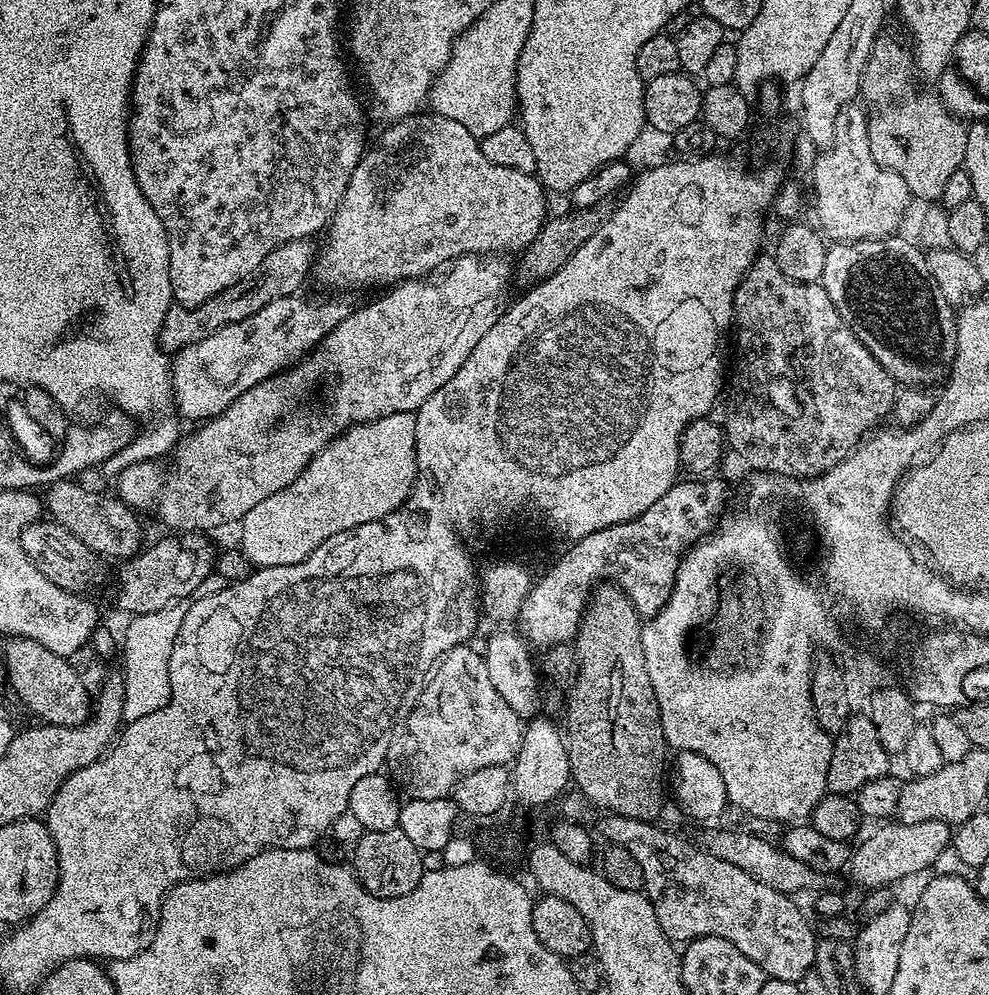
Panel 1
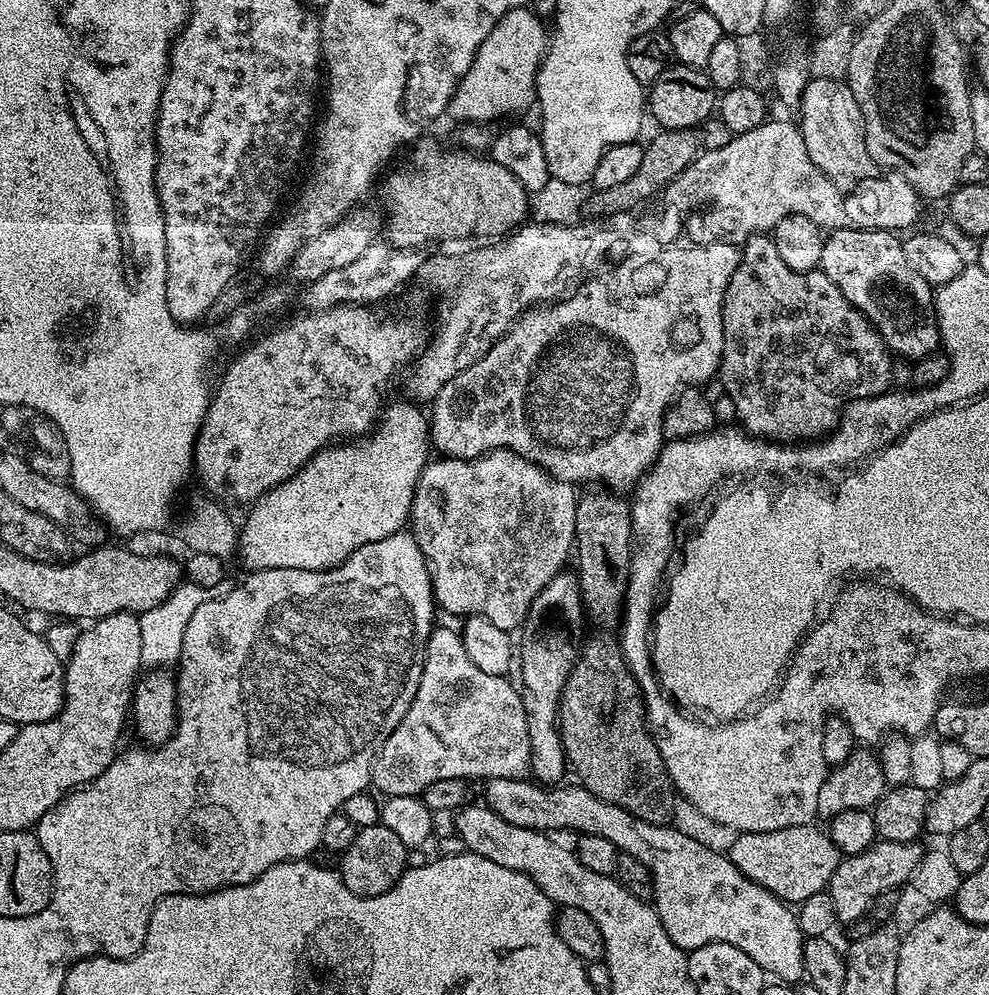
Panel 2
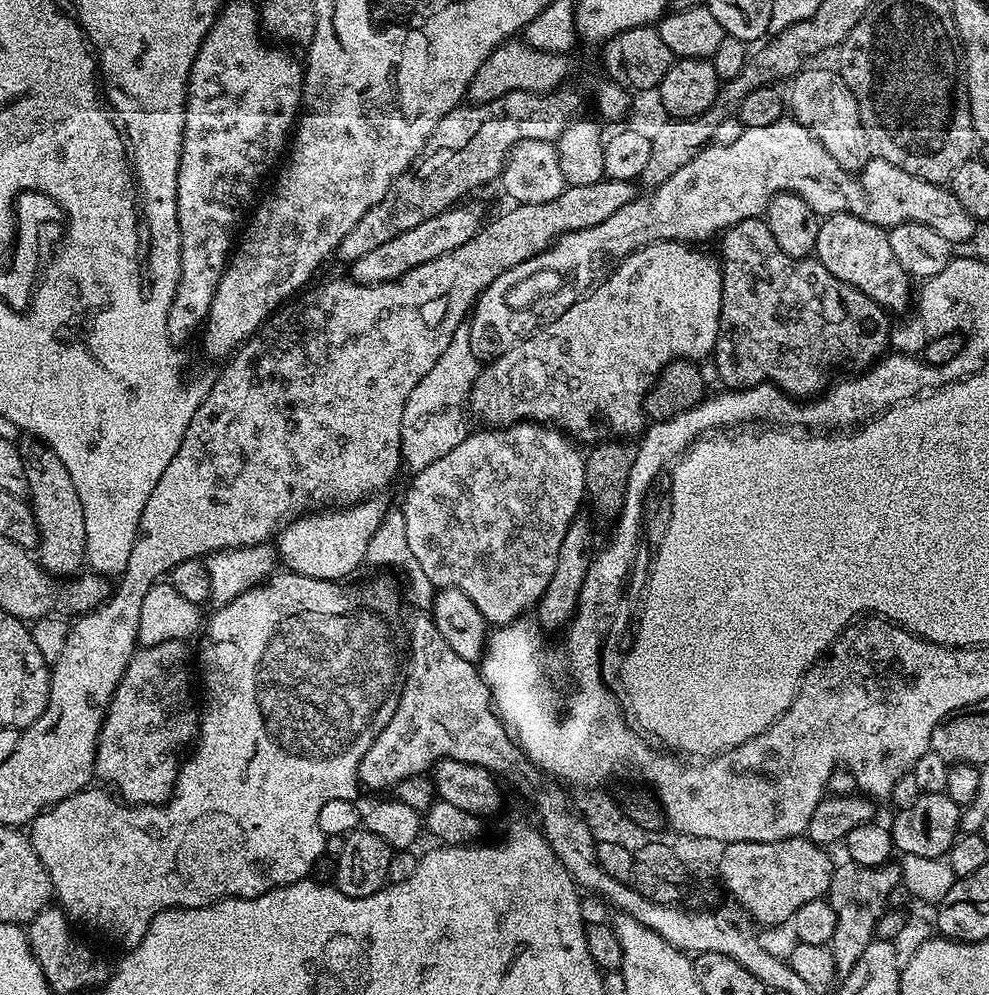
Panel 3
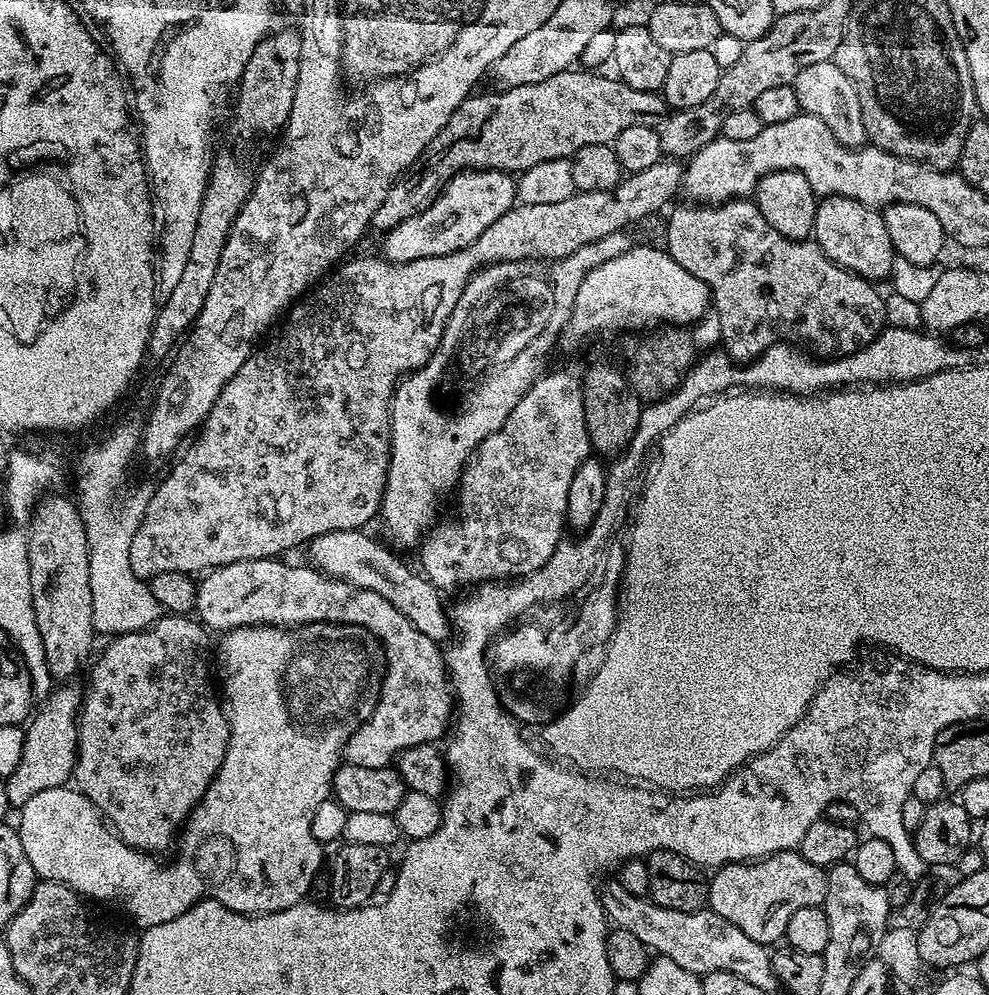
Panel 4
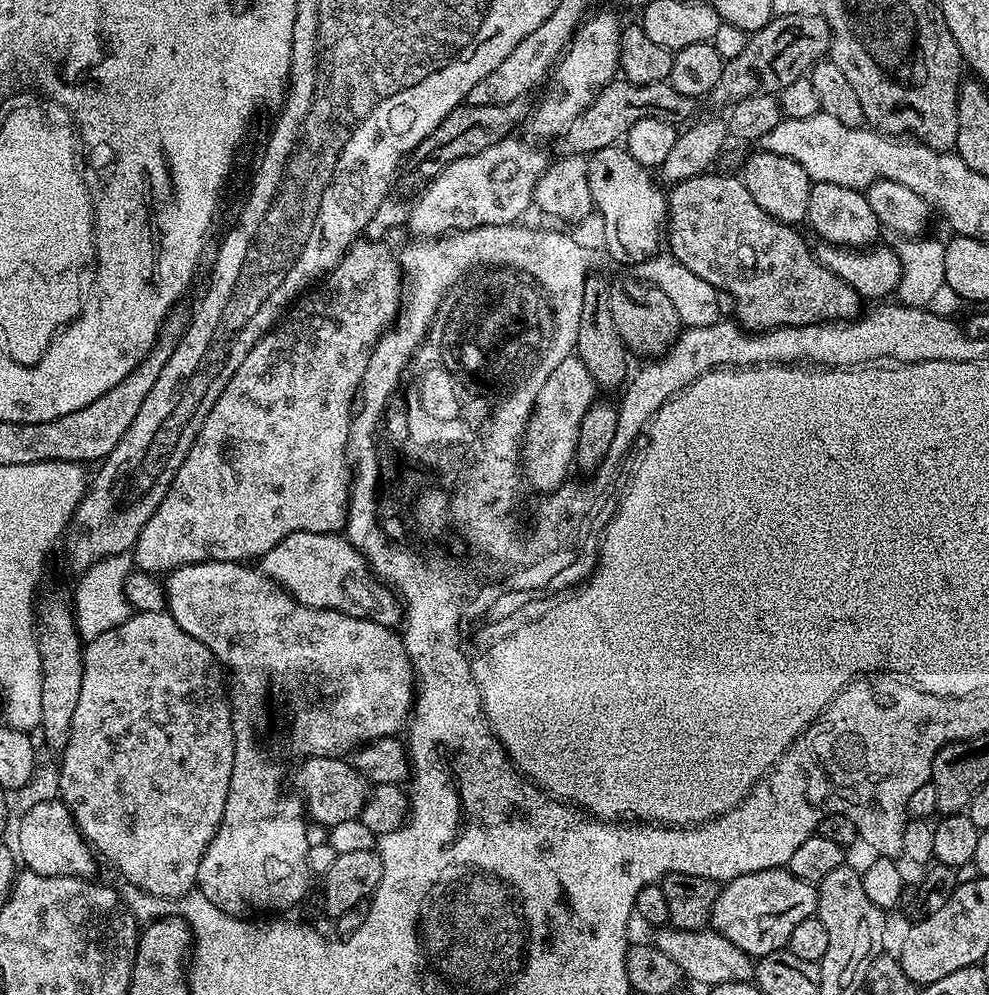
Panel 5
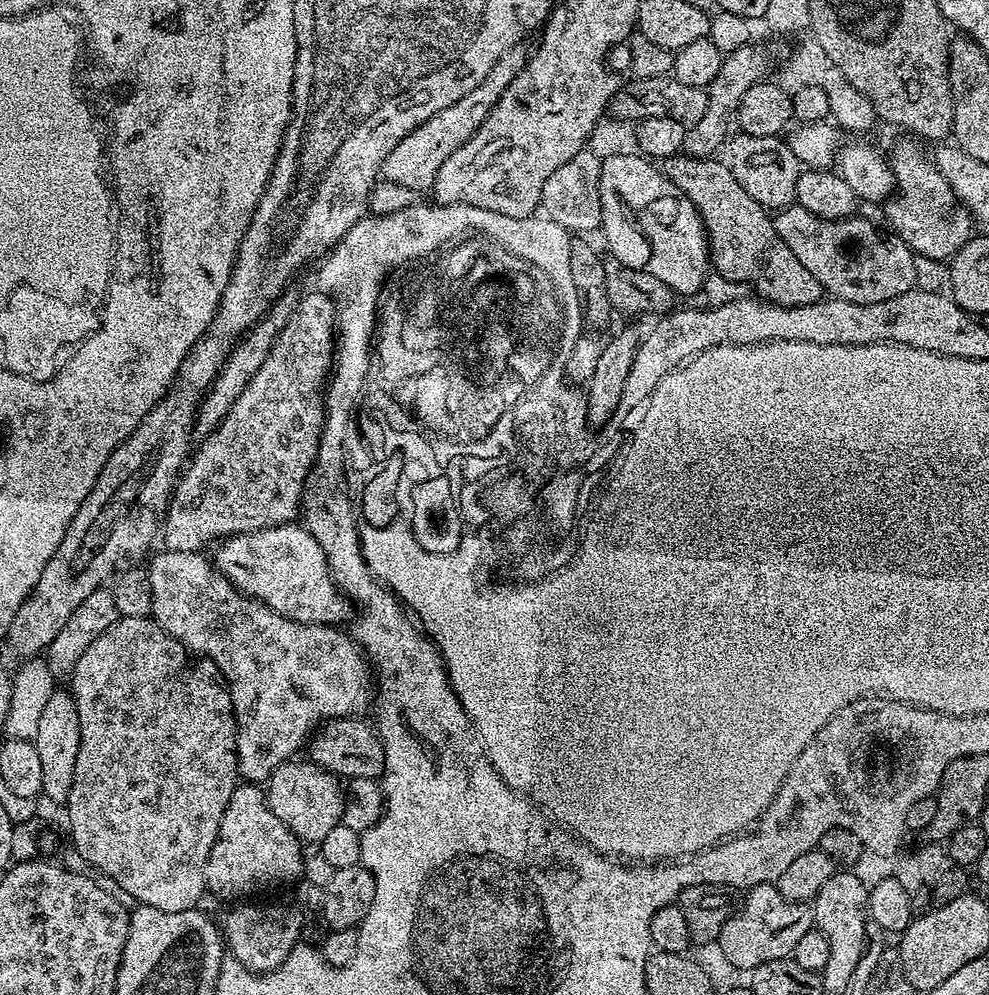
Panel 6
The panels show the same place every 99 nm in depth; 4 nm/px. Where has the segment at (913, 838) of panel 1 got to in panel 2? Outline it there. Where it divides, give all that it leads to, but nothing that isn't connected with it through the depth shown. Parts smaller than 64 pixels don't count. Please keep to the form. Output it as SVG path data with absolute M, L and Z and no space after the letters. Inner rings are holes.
M877 839L862 854L844 856L840 861L838 870L830 878L827 891L834 898L836 918L841 925L847 926L856 920L863 920L869 915L872 904L879 895L891 888L899 889L902 884L907 885L916 868L925 859L921 845L917 841L890 842Z

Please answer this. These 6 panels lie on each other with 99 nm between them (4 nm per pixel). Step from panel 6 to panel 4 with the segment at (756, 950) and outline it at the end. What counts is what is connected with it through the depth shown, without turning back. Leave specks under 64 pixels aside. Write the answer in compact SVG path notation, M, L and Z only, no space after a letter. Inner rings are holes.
M799 850L776 852L773 856L765 856L763 860L725 864L715 869L708 881L707 907L722 918L726 918L726 922L738 926L738 930L742 930L742 934L747 934L749 938L754 938L754 942L772 946L775 945L775 940L778 942L784 940L786 922L790 922L790 917L798 910L802 910L802 906L819 908L823 905L827 881L827 871L814 862L806 862L806 858L802 858Z

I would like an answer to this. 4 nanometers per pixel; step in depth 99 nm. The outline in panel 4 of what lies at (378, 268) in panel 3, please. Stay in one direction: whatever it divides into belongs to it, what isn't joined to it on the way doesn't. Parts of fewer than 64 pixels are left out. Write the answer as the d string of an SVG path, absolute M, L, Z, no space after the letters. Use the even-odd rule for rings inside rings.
M493 168L458 172L441 188L440 195L430 207L414 214L414 218L406 218L406 222L386 233L383 259L391 264L405 264L418 258L454 254L470 246L482 230L498 222L498 218L502 218L502 214L509 212L516 203L516 180L509 173Z

